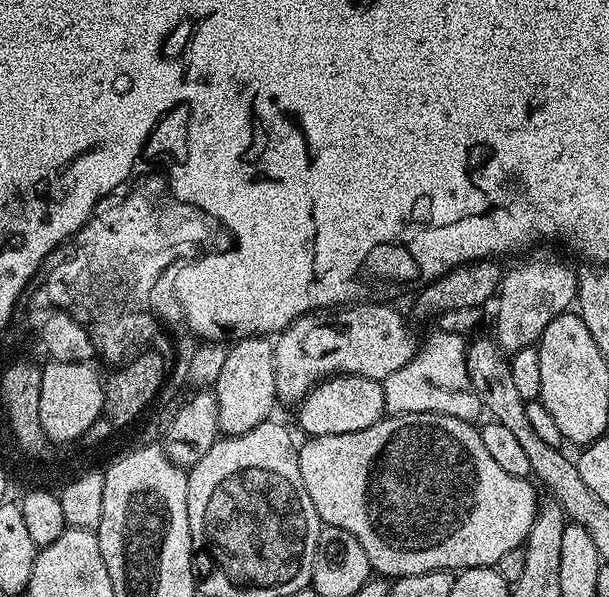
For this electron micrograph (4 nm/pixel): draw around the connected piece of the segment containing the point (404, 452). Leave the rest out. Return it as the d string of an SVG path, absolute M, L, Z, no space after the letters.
M437 412L390 414L367 429L359 429L359 433L315 435L304 441L305 444L300 444L297 460L299 473L303 473L303 485L307 485L307 497L311 497L311 505L315 505L322 524L351 533L351 537L355 537L355 541L363 545L363 553L367 553L369 566L378 576L400 577L432 571L460 573L467 567L492 567L499 561L499 557L503 557L503 553L511 553L524 544L525 538L531 533L531 525L537 520L538 488L529 479L511 477L511 473L506 473L491 458L491 453L487 453L480 430L472 422L460 420L459 417L440 415Z

